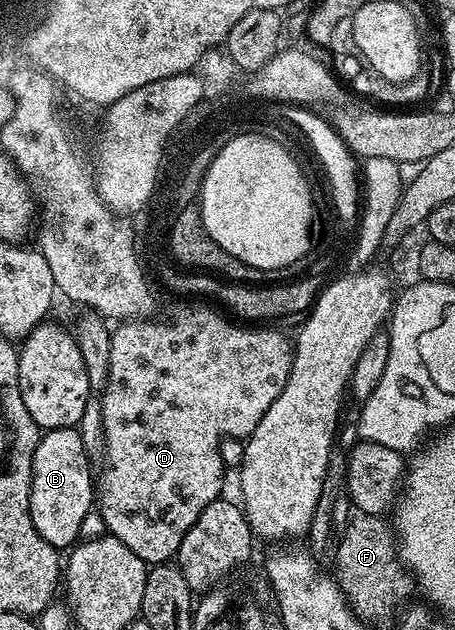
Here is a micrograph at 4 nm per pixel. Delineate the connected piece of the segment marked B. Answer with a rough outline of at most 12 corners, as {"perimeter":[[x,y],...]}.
{"perimeter":[[78,428],[48,429],[33,455],[37,535],[67,551],[97,501]]}

